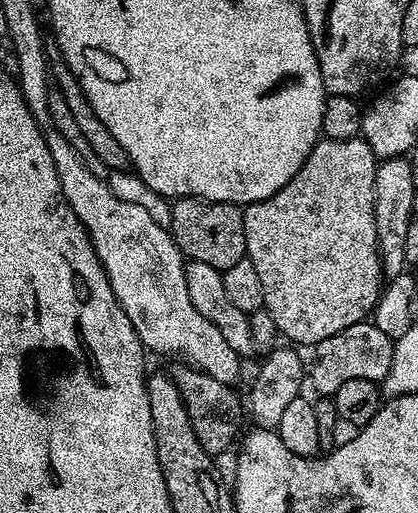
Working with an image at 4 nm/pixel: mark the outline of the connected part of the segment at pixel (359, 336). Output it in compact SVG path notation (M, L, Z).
M367 320L352 324L352 328L344 328L344 332L336 332L336 336L328 336L328 340L320 340L314 343L312 353L308 358L308 382L314 385L314 394L318 396L333 396L336 388L347 380L372 380L381 384L384 376L388 376L388 368L392 368L392 356L394 355L395 339L384 336L380 328L376 328L373 321Z

